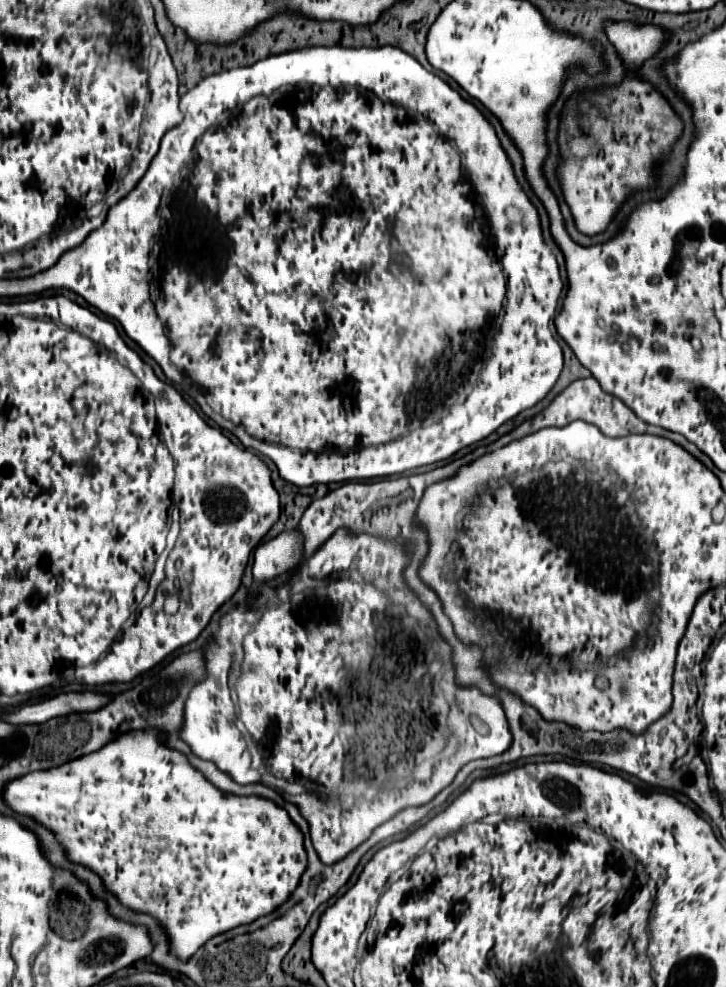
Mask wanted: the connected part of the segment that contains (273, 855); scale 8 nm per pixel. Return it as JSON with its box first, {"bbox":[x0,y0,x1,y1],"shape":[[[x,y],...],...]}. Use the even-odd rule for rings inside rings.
{"bbox":[3,731,307,959],"shape":[[[135,731],[135,735],[121,735],[119,739],[115,739],[115,743],[107,743],[103,751],[95,751],[95,755],[85,755],[83,759],[75,759],[75,763],[67,763],[61,767],[53,767],[51,771],[39,771],[39,773],[25,775],[23,779],[15,779],[15,783],[7,783],[7,791],[3,793],[3,797],[7,799],[9,807],[15,809],[17,813],[31,815],[33,819],[51,827],[51,831],[59,835],[63,847],[67,847],[71,859],[89,865],[93,871],[97,871],[103,883],[109,887],[109,891],[113,891],[125,907],[157,917],[165,925],[167,933],[171,935],[171,951],[175,951],[179,959],[189,959],[207,939],[215,937],[217,933],[229,931],[233,927],[251,923],[257,917],[269,915],[297,887],[299,875],[303,875],[303,867],[307,867],[303,835],[299,833],[299,829],[293,825],[293,821],[281,807],[261,797],[237,797],[237,795],[221,793],[215,785],[211,785],[203,777],[201,771],[191,767],[181,753],[163,747],[157,741],[157,735],[147,735],[147,731]]]}

